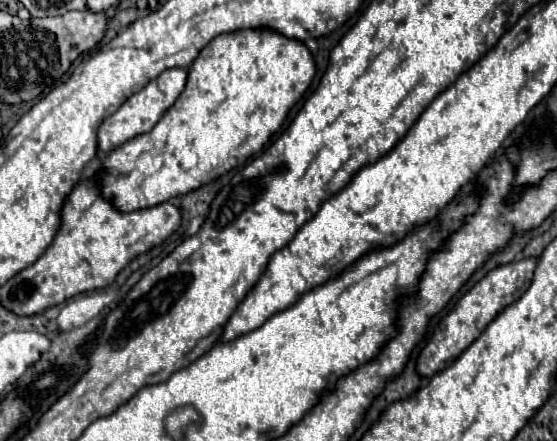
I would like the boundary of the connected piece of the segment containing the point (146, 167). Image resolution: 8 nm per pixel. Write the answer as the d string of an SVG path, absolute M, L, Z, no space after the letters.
M241 29L217 35L189 67L183 93L173 107L159 119L151 133L137 135L113 149L101 163L105 177L101 181L103 197L119 211L137 211L185 195L223 173L239 167L261 151L273 133L281 129L289 109L305 95L315 75L311 51L297 39L289 39L275 29Z

